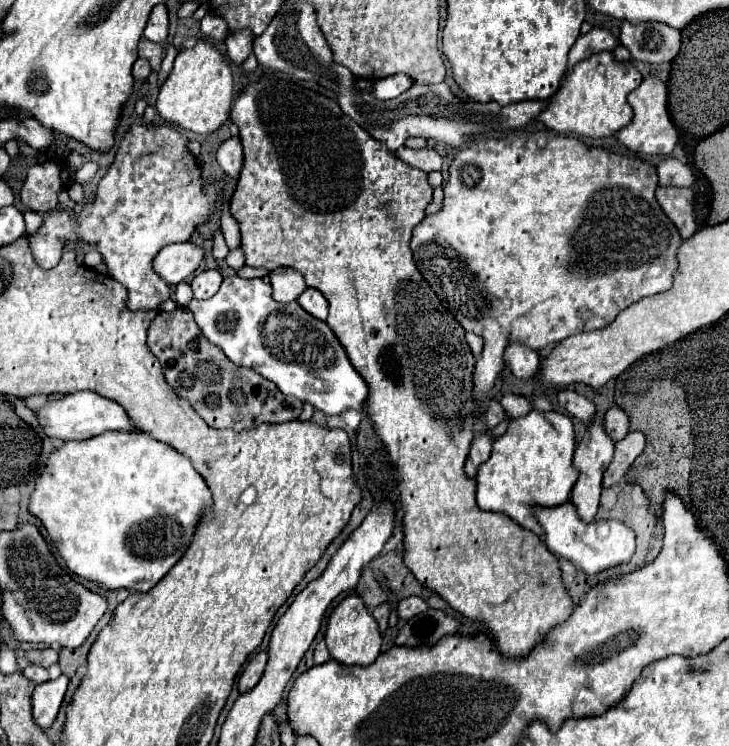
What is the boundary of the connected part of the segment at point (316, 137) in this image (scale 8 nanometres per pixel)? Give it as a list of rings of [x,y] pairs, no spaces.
[[[266,75],[246,87],[246,91],[236,99],[232,107],[232,121],[240,129],[240,141],[244,147],[244,167],[240,173],[240,179],[236,183],[236,193],[230,199],[230,211],[234,219],[240,225],[242,235],[242,251],[246,255],[246,265],[256,269],[274,271],[276,267],[292,267],[298,269],[306,285],[318,289],[324,293],[324,297],[330,303],[330,315],[326,323],[336,333],[340,343],[344,345],[354,369],[364,377],[364,381],[370,387],[370,397],[366,401],[366,411],[372,417],[374,429],[382,443],[386,445],[398,477],[398,489],[400,489],[400,505],[404,513],[404,565],[414,573],[414,577],[428,589],[436,591],[454,611],[462,613],[468,619],[480,621],[484,631],[492,637],[496,649],[506,659],[524,659],[530,649],[536,649],[540,643],[544,643],[546,635],[554,629],[554,625],[562,625],[574,611],[574,603],[562,583],[562,571],[558,557],[548,551],[544,543],[540,543],[540,537],[524,527],[520,527],[516,521],[506,517],[504,513],[484,511],[476,503],[476,483],[474,479],[468,479],[464,475],[464,461],[470,449],[470,441],[474,437],[474,423],[476,413],[472,405],[472,371],[474,371],[474,357],[464,341],[464,329],[462,325],[450,315],[450,311],[440,303],[436,293],[430,289],[428,281],[420,275],[412,251],[410,251],[410,237],[412,229],[424,219],[424,209],[432,199],[432,187],[428,185],[428,177],[420,169],[412,169],[406,163],[402,163],[394,153],[390,153],[380,141],[372,139],[360,125],[356,125],[348,115],[340,111],[340,105],[332,101],[326,95],[320,95],[316,91],[310,91],[302,85],[298,85],[292,79],[286,79],[282,75]]]

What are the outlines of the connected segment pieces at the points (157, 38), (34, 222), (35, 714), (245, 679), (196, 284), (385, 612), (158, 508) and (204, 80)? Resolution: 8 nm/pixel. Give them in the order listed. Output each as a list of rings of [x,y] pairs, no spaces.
[[[156,5],[150,13],[148,25],[144,29],[144,37],[154,43],[162,43],[168,35],[168,11],[166,5]]]
[[[26,211],[24,219],[26,219],[26,233],[28,235],[34,235],[40,229],[42,221],[44,221],[44,217],[40,217],[38,213],[32,213],[32,211]]]
[[[60,675],[58,679],[36,685],[36,689],[32,693],[32,719],[36,721],[38,727],[46,729],[52,725],[52,721],[56,719],[56,713],[60,709],[60,703],[64,699],[66,687],[68,687],[66,675]]]
[[[260,651],[260,653],[256,653],[256,655],[252,657],[252,661],[248,663],[248,667],[244,669],[244,673],[242,673],[240,681],[238,681],[240,693],[252,689],[252,687],[260,681],[260,677],[264,675],[266,663],[268,663],[268,653],[266,653],[266,651]]]
[[[208,269],[200,275],[196,275],[192,279],[192,291],[194,291],[194,299],[210,299],[218,289],[220,289],[220,283],[222,283],[222,275],[220,271],[214,271],[214,269]]]
[[[382,603],[382,605],[378,605],[378,607],[374,609],[374,619],[378,621],[378,627],[380,627],[382,633],[384,633],[386,627],[388,627],[388,617],[390,617],[390,605],[388,605],[388,603]]]
[[[108,431],[108,433],[102,433],[102,435],[96,435],[92,439],[86,439],[86,441],[68,441],[64,443],[64,447],[56,449],[44,471],[40,473],[38,481],[36,481],[36,489],[30,497],[30,513],[36,515],[44,527],[48,529],[48,535],[52,537],[52,541],[56,543],[56,549],[58,553],[62,555],[62,559],[66,561],[68,569],[88,581],[94,581],[94,583],[100,583],[108,589],[128,589],[132,593],[146,593],[150,591],[180,559],[182,555],[186,553],[186,549],[190,547],[192,543],[192,535],[200,523],[200,517],[202,517],[202,511],[208,509],[212,503],[210,503],[210,491],[208,491],[208,485],[204,483],[204,479],[196,473],[196,469],[192,467],[192,463],[176,453],[176,449],[172,449],[170,445],[164,445],[160,441],[156,441],[154,437],[150,437],[148,433],[120,433],[120,431]]]
[[[198,41],[192,49],[182,49],[176,59],[170,75],[160,85],[156,99],[156,109],[166,123],[178,125],[180,129],[194,131],[200,135],[214,133],[230,113],[232,105],[232,73],[226,57],[210,43]]]

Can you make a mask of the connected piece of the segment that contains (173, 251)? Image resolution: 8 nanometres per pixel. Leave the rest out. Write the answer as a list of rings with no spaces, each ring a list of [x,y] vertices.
[[[192,241],[172,243],[172,245],[166,245],[156,255],[154,271],[160,273],[160,277],[168,285],[178,285],[198,269],[202,259],[204,259],[202,245],[196,245]]]

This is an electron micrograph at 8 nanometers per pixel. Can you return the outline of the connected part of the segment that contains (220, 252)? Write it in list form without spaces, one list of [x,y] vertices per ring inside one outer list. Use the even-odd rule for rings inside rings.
[[[216,231],[212,241],[214,241],[214,249],[212,249],[214,259],[224,259],[224,257],[226,257],[226,253],[228,253],[228,247],[226,247],[226,243],[224,243],[222,233],[220,233],[220,231]]]

